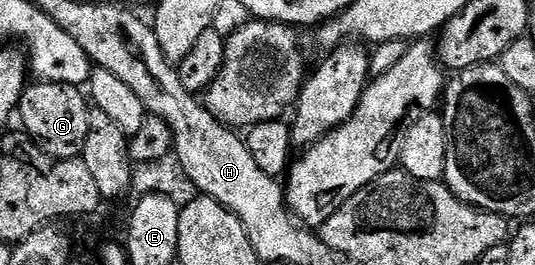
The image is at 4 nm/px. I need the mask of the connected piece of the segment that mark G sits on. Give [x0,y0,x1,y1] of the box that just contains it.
[17,81,91,161]

